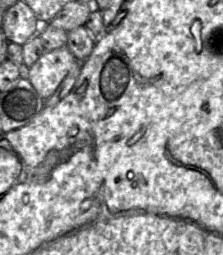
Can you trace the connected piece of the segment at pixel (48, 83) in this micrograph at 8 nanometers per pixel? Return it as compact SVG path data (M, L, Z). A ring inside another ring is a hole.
M66 45L53 51L45 51L30 68L22 65L22 76L26 76L38 95L46 100L54 94L76 62L78 61Z

